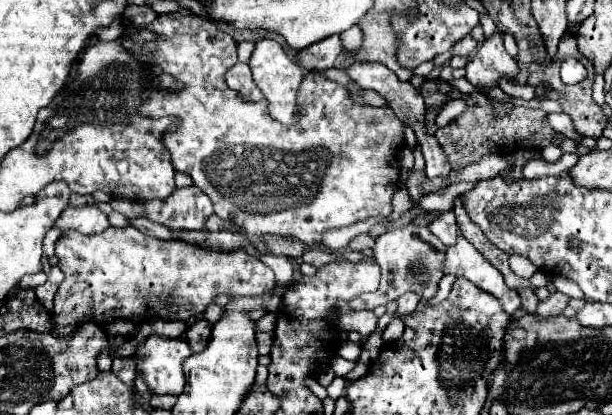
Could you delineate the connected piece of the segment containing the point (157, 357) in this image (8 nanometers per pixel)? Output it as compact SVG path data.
M151 335L139 343L133 359L137 361L137 373L143 375L151 395L181 395L181 389L185 387L181 363L189 355L191 349L185 339Z

